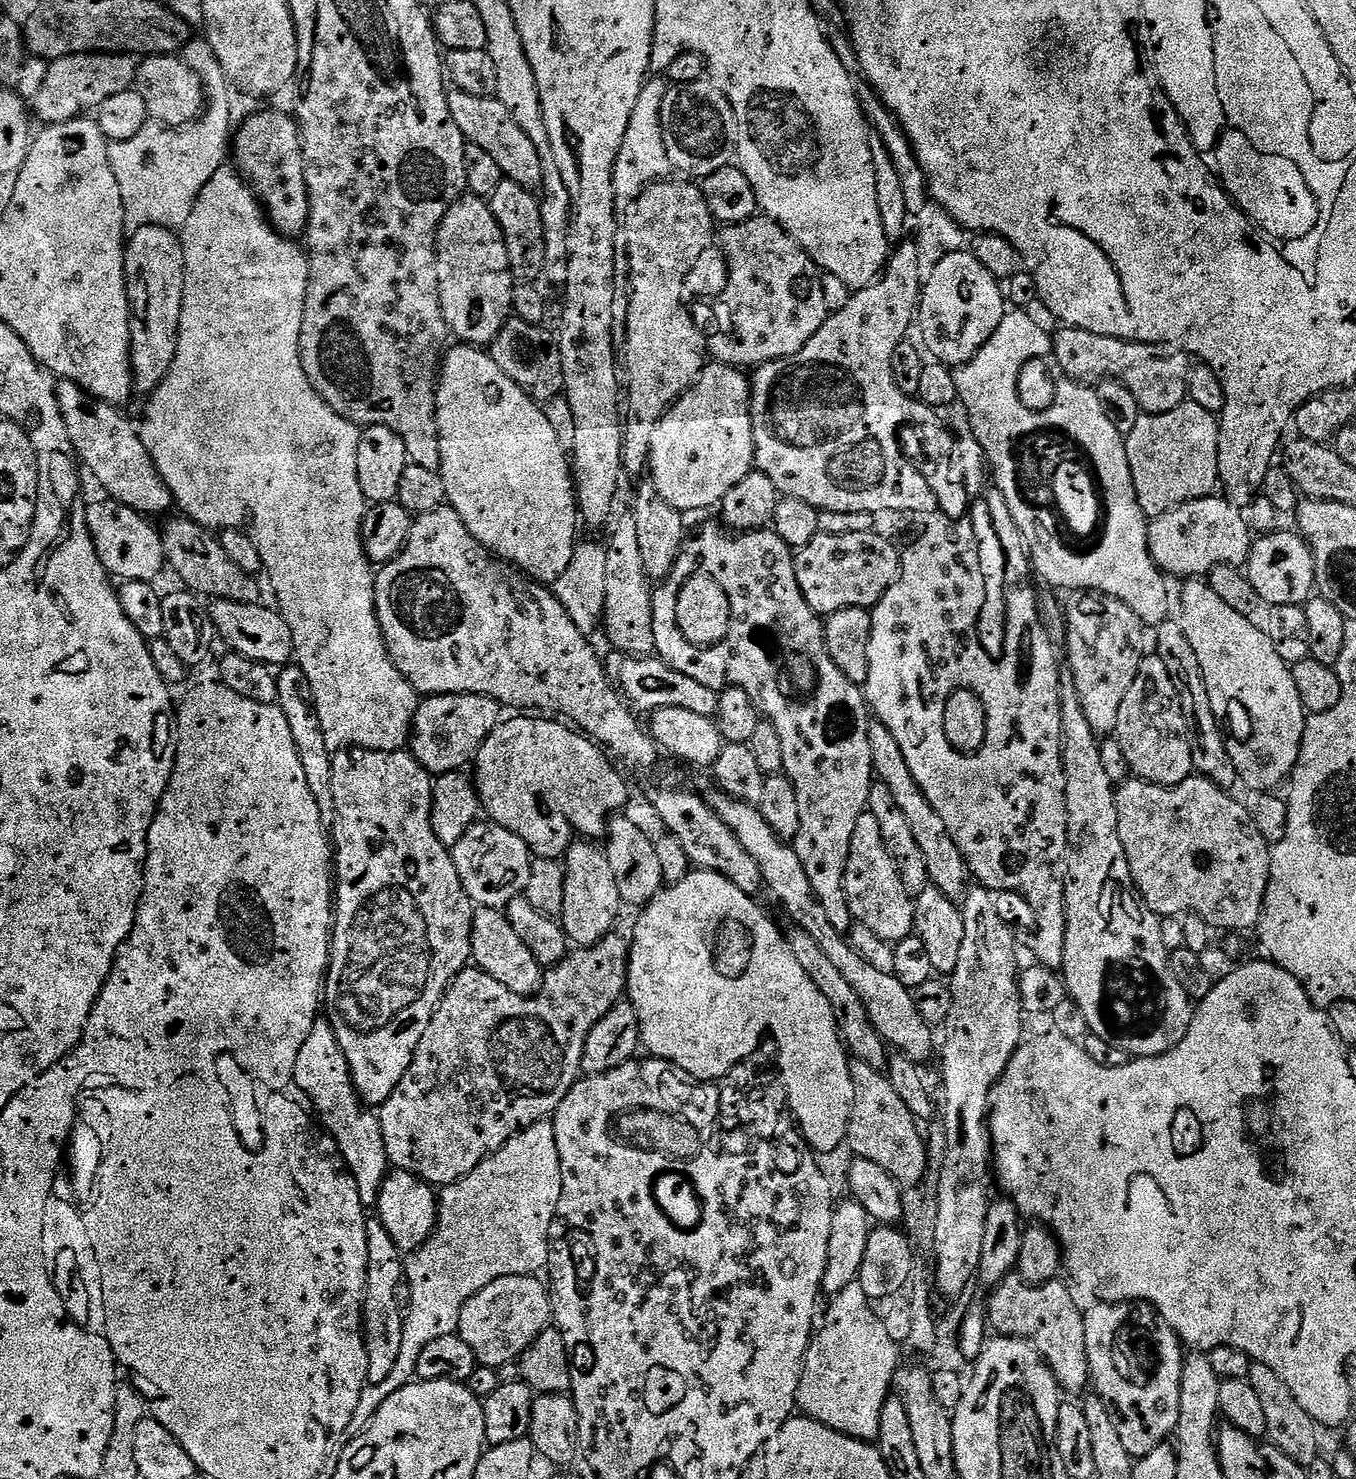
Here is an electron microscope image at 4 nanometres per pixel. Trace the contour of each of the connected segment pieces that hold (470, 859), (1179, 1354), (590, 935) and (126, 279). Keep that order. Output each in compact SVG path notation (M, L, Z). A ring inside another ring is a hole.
M473 823L450 848L458 874L459 891L464 891L480 908L507 909L515 896L525 891L530 871L530 852L524 841L495 823Z
M1167 1340L1164 1344L1165 1360L1163 1367L1161 1367L1162 1374L1158 1378L1154 1378L1148 1386L1137 1385L1130 1386L1124 1384L1120 1380L1120 1376L1116 1372L1112 1372L1112 1376L1104 1376L1104 1378L1114 1378L1112 1386L1120 1386L1118 1392L1108 1394L1108 1398L1112 1398L1112 1402L1120 1408L1118 1412L1138 1412L1134 1416L1140 1416L1142 1412L1142 1422L1140 1420L1122 1420L1124 1414L1120 1414L1114 1418L1116 1422L1116 1430L1118 1430L1118 1441L1122 1443L1124 1450L1132 1460L1137 1460L1150 1454L1150 1451L1156 1449L1158 1445L1165 1443L1174 1433L1178 1422L1178 1414L1180 1413L1181 1404L1181 1375L1184 1372L1185 1355L1183 1347L1179 1341ZM1122 1388L1128 1388L1130 1394L1122 1394Z
M573 842L568 845L568 850L562 857L564 870L562 931L577 949L592 948L613 931L616 907L620 908L622 903L612 882L614 876L608 876L608 865L608 862L604 864L604 860L596 856L596 850L592 852L592 844L589 848L580 848Z
M137 228L122 252L122 283L130 313L130 367L137 393L151 394L164 380L176 353L174 332L168 329L168 240L165 229Z

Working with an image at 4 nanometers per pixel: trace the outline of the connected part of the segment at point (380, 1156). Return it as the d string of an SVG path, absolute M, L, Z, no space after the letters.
M320 1018L313 1023L312 1033L298 1050L298 1058L292 1071L292 1084L305 1096L303 1099L312 1108L316 1107L321 1122L328 1127L327 1135L336 1139L336 1144L348 1163L347 1171L354 1181L357 1194L360 1195L361 1205L375 1205L385 1186L384 1171L388 1172L390 1168L388 1155L384 1149L384 1141L378 1138L378 1124L373 1113L371 1116L370 1113L363 1112L368 1110L362 1107L358 1094L352 1087L352 1077L344 1062L340 1044L336 1041L327 1019Z

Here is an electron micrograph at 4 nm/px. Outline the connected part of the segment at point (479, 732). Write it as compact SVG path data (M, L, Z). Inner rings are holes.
M430 696L419 701L421 704L415 705L412 712L412 722L410 725L410 752L425 773L433 772L433 777L443 776L444 773L455 772L463 769L463 764L473 759L476 751L480 749L484 739L491 734L493 728L498 723L496 711L498 705L495 700L489 700L485 696Z

